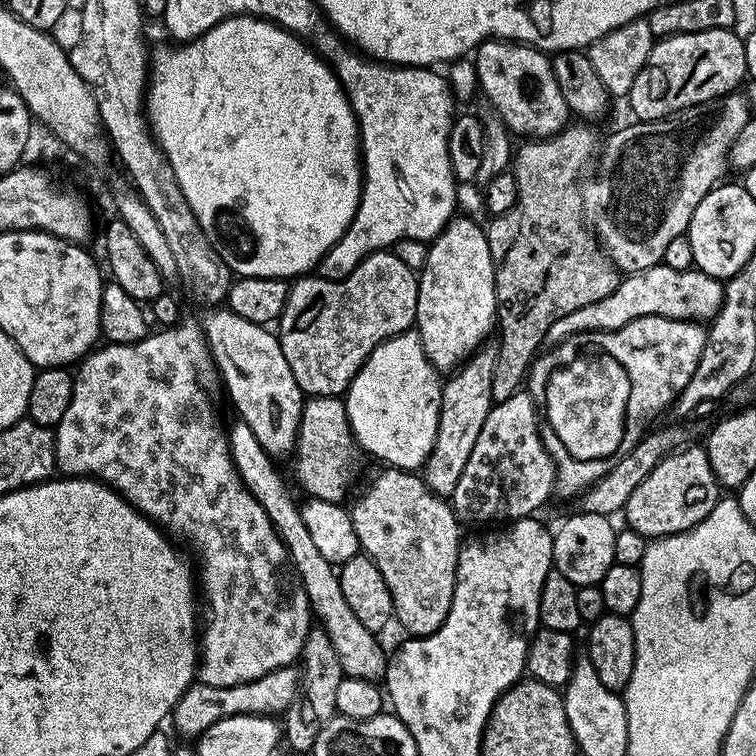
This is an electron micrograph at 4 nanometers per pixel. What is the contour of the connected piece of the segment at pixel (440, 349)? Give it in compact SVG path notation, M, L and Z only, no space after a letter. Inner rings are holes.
M461 214L453 215L452 219L449 220L444 229L436 235L436 239L427 245L428 253L424 256L424 269L419 269L418 272L420 285L418 286L418 310L416 311L416 322L414 328L415 331L420 333L422 350L426 350L426 358L430 358L430 362L436 368L436 371L441 374L448 374L459 368L473 352L477 351L477 349L487 341L484 339L486 339L491 332L493 335L494 329L498 324L496 318L496 267L494 266L492 255L490 254L488 233L483 227L479 228L470 217L460 215Z

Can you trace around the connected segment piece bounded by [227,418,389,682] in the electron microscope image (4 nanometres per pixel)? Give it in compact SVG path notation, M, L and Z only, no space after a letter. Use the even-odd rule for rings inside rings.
M239 418L233 419L231 428L227 429L228 444L232 447L232 461L242 478L244 485L254 494L254 498L266 510L278 538L288 547L288 559L300 578L306 590L306 598L312 607L313 617L319 627L332 639L334 650L338 654L338 662L342 666L345 676L362 678L363 680L383 681L384 672L388 668L389 653L379 644L377 633L372 632L358 618L354 618L354 610L350 610L350 602L346 602L346 594L342 594L340 573L337 569L322 558L320 551L314 546L310 533L300 514L300 504L292 497L286 481L280 477L276 469L277 461L262 450L262 442L254 438L254 430L246 426Z

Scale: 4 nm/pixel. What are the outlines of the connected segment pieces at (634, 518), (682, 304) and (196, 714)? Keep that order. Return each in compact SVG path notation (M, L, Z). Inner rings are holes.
M685 446L671 452L666 459L660 460L642 483L638 490L630 494L630 502L626 502L622 516L626 518L627 527L634 529L646 538L677 536L680 532L698 526L714 510L714 506L722 498L720 484L714 478L714 470L710 470L710 458L702 446Z
M663 262L653 266L653 268L647 268L641 272L629 272L620 281L620 285L614 290L614 294L606 294L606 298L602 298L599 302L590 302L590 306L581 306L580 309L574 310L571 314L566 314L566 318L558 318L558 322L554 322L554 326L550 326L547 339L552 342L564 342L567 341L570 336L577 336L579 332L613 332L618 330L622 326L626 326L630 322L634 322L638 318L643 316L661 316L662 318L670 318L671 320L691 320L693 322L710 322L718 314L718 310L722 306L722 298L724 297L724 286L719 280L715 280L710 274L700 271L699 268L693 266L687 268L684 272L682 270L670 270L670 266L666 266Z
M289 666L270 670L270 674L262 674L262 678L254 678L254 682L242 682L234 686L210 686L194 682L178 698L170 717L170 724L176 727L180 736L198 738L214 722L222 722L222 718L235 716L271 716L279 717L294 702L296 691L300 689L300 673L295 667Z

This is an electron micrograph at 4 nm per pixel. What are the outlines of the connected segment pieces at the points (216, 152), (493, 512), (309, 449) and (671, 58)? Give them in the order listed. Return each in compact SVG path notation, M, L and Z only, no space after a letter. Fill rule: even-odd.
M228 16L198 39L180 42L172 47L176 48L151 49L150 83L146 89L146 115L148 126L152 129L152 137L156 139L156 143L164 151L164 157L170 162L170 170L174 170L174 178L182 194L186 194L186 202L190 210L194 210L194 218L198 218L206 238L210 238L214 250L218 250L226 266L237 277L257 276L282 280L299 278L311 273L334 246L334 242L338 242L338 238L346 234L358 210L362 183L360 128L356 125L352 104L344 93L344 85L333 72L331 63L313 51L299 36L259 16ZM232 216L240 228L232 228ZM247 224L253 238L256 239L256 253L249 260L248 232L244 229Z
M518 390L510 398L493 403L490 414L486 414L486 423L482 426L482 431L478 433L478 442L474 442L474 450L470 450L470 458L466 461L466 466L462 469L462 478L458 478L458 486L454 486L450 503L456 512L457 520L468 524L488 524L491 520L500 520L496 522L511 522L514 520L522 520L531 517L544 503L548 500L548 495L553 495L556 487L556 467L550 458L550 454L546 450L546 446L540 437L540 418L536 401L533 400L531 392L527 390Z
M313 396L305 399L295 456L292 472L297 482L308 491L306 493L309 497L336 504L349 499L348 491L356 480L356 463L362 457L362 449L352 437L352 427L341 397Z
M702 30L698 34L678 34L657 39L650 50L650 58L646 58L646 66L642 66L642 74L634 78L634 86L626 98L626 104L632 107L637 121L662 120L695 104L704 104L707 100L716 100L719 96L727 96L741 87L740 83L748 76L746 54L743 39L732 30Z

